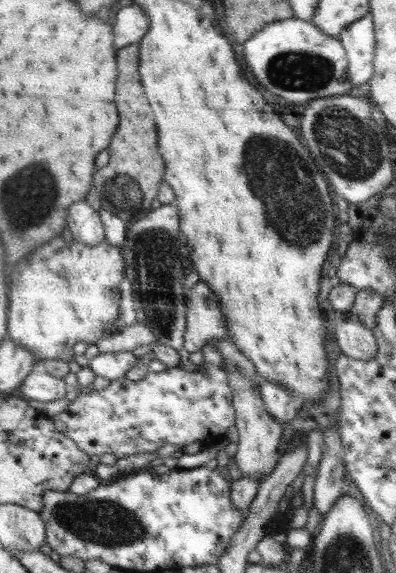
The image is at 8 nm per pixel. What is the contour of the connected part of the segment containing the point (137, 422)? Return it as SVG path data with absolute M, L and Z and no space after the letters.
M205 347L203 351L206 355L206 362L203 366L207 366L205 374L200 369L187 372L180 367L168 367L163 372L149 371L139 382L131 382L122 376L112 381L110 386L100 392L80 393L76 400L69 404L66 411L50 420L55 425L56 431L72 439L80 450L90 456L99 457L108 452L117 458L138 453L153 453L166 444L175 444L181 449L210 434L226 434L230 426L236 426L233 407L234 391L230 389L230 376L226 374L226 365L220 353L211 351L209 347Z

